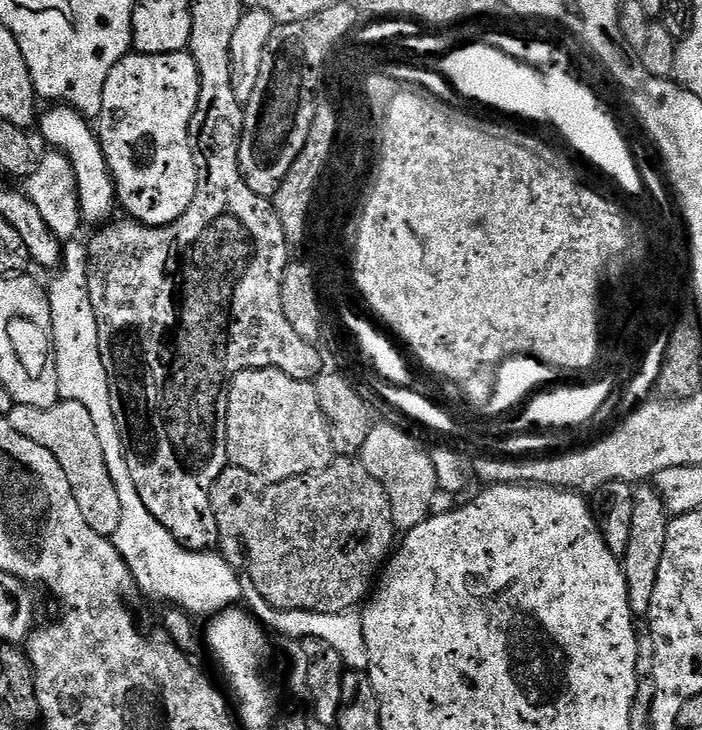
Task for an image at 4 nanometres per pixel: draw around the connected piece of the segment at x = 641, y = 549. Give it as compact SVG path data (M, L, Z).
M648 482L637 483L634 488L634 515L630 521L630 546L626 546L626 554L622 558L628 587L628 601L632 607L633 617L647 617L650 610L654 582L658 582L658 562L662 562L662 550L666 550L666 530L669 519L670 514L655 487Z

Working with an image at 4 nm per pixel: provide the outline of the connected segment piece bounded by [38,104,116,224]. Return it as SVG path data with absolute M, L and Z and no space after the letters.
M65 104L55 105L45 115L41 115L38 122L38 130L41 131L45 140L72 162L75 170L76 184L79 187L79 204L81 217L88 223L107 221L114 208L116 208L115 184L112 181L108 163L105 160L97 133L89 126L91 124L75 109Z

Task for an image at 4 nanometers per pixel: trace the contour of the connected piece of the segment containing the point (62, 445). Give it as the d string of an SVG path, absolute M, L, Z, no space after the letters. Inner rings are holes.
M60 400L49 408L16 404L7 418L18 434L30 438L30 442L38 442L38 446L46 446L46 450L58 458L58 466L66 470L70 490L74 490L74 502L78 502L78 510L82 510L82 518L86 518L86 526L90 526L90 530L99 536L110 538L115 534L122 518L122 506L118 502L118 490L110 470L106 470L106 458L102 454L102 442L98 442L98 430L94 430L94 422L86 406L73 400Z

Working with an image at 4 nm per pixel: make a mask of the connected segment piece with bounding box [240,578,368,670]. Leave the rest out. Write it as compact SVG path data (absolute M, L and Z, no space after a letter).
M247 578L240 581L240 594L247 611L255 616L265 629L277 632L280 636L289 636L293 642L301 640L317 640L326 642L326 646L334 646L338 650L338 658L342 658L345 669L364 670L368 666L368 651L366 650L366 634L364 633L364 618L359 611L339 612L338 614L318 614L306 610L290 610L284 612L280 608L270 606L262 594Z

